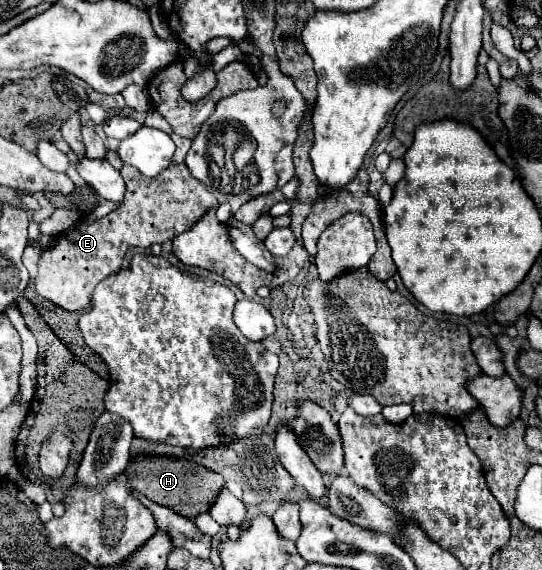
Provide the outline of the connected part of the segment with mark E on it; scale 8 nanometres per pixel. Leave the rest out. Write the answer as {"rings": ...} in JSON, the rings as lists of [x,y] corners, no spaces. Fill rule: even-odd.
{"rings":[[[173,162],[155,178],[147,178],[133,166],[125,164],[121,168],[121,176],[125,176],[123,180],[127,182],[127,192],[125,202],[119,210],[93,222],[79,218],[79,222],[75,222],[71,230],[55,238],[55,244],[51,248],[41,252],[37,264],[39,272],[35,278],[37,294],[67,312],[79,312],[90,305],[91,292],[95,290],[95,286],[103,278],[119,272],[127,248],[149,248],[153,244],[173,240],[183,230],[189,230],[209,208],[219,206],[219,202],[215,202],[215,196],[189,174],[187,164]],[[147,180],[151,180],[151,198],[147,196]]]}

